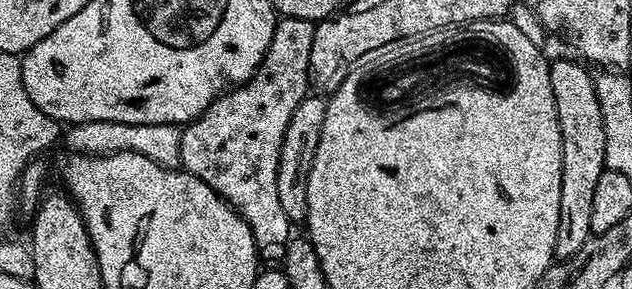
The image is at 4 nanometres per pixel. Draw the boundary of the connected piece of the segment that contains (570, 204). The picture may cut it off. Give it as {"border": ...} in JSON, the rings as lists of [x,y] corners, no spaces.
{"border":[[[553,59],[550,63],[550,86],[554,86],[558,130],[562,134],[562,202],[558,210],[558,238],[554,238],[557,261],[578,254],[589,236],[593,235],[590,213],[594,203],[594,189],[598,187],[598,178],[602,178],[606,170],[606,126],[602,122],[602,106],[598,102],[596,81],[579,59],[573,59]]]}

